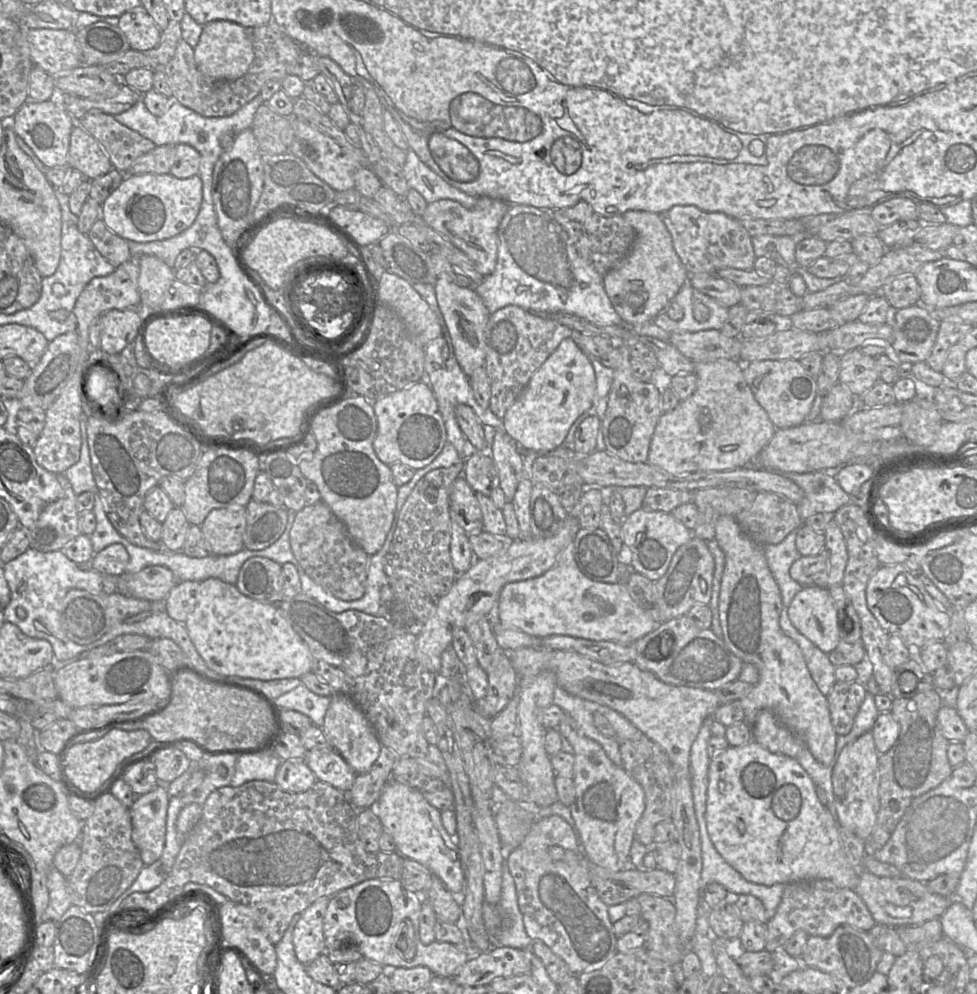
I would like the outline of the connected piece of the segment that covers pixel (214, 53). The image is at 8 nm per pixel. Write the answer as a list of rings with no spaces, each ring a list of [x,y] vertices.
[[[227,20],[204,24],[199,41],[193,48],[196,66],[209,81],[236,80],[247,72],[254,60],[252,44],[245,27]]]

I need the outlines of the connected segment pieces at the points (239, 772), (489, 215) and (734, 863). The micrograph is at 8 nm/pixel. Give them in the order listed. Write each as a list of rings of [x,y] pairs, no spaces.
[[[269,748],[256,754],[238,756],[231,786],[237,787],[253,780],[275,782],[282,761]]]
[[[479,197],[475,206],[467,208],[457,201],[442,199],[428,203],[423,215],[424,222],[442,234],[460,249],[483,276],[490,275],[498,257],[498,228],[511,204],[496,198]]]
[[[752,741],[712,756],[708,777],[705,819],[709,837],[724,860],[747,881],[771,886],[823,879],[840,888],[855,889],[859,870],[846,856],[836,817],[820,802],[815,783],[796,758],[772,753]]]

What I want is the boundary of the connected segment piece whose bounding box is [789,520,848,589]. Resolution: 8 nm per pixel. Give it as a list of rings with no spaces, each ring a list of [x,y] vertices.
[[[829,521],[823,532],[825,546],[816,556],[801,556],[790,567],[790,576],[805,586],[829,589],[841,586],[848,562],[848,552],[844,536],[833,521]]]

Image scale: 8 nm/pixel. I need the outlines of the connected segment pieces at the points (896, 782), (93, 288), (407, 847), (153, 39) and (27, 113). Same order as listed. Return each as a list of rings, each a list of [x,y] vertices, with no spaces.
[[[935,688],[912,698],[893,699],[890,713],[899,724],[899,735],[893,746],[881,754],[878,760],[879,810],[875,827],[865,840],[866,856],[874,856],[883,848],[914,798],[936,787],[951,776],[953,767],[947,756],[950,741],[943,736],[937,723],[937,713],[943,705],[941,692]]]
[[[131,260],[117,267],[111,274],[105,277],[93,278],[79,295],[72,310],[77,319],[75,333],[78,334],[80,354],[87,350],[89,342],[89,328],[94,321],[110,310],[124,310],[140,305],[140,293],[138,289],[140,269],[136,260]]]
[[[393,779],[382,790],[379,799],[373,805],[373,810],[380,819],[384,831],[392,836],[396,845],[396,851],[404,858],[410,858],[427,867],[433,875],[437,876],[443,882],[448,890],[458,896],[458,903],[461,906],[463,901],[464,872],[461,866],[457,844],[442,824],[441,811],[428,803],[420,790]]]
[[[142,6],[127,11],[118,20],[130,49],[145,52],[158,45],[162,30]]]
[[[29,100],[11,118],[11,127],[17,137],[47,168],[68,167],[70,135],[75,126],[76,118],[51,100],[45,102]]]

